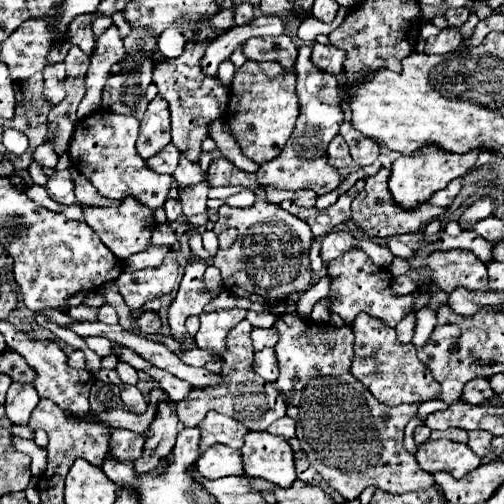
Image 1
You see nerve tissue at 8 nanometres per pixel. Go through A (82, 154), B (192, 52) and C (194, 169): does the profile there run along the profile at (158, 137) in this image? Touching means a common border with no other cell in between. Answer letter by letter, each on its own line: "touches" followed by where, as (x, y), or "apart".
A: touches (135, 143)
B: touches (169, 115)
C: apart

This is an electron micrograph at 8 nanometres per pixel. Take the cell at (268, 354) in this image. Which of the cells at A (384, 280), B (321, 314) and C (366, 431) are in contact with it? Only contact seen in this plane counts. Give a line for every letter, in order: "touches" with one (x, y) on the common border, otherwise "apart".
A: apart
B: apart
C: touches (277, 363)

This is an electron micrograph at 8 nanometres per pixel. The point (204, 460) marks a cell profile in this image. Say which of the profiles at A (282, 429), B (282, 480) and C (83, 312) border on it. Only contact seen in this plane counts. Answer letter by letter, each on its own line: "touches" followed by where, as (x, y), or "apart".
A: apart
B: touches (242, 462)
C: apart

